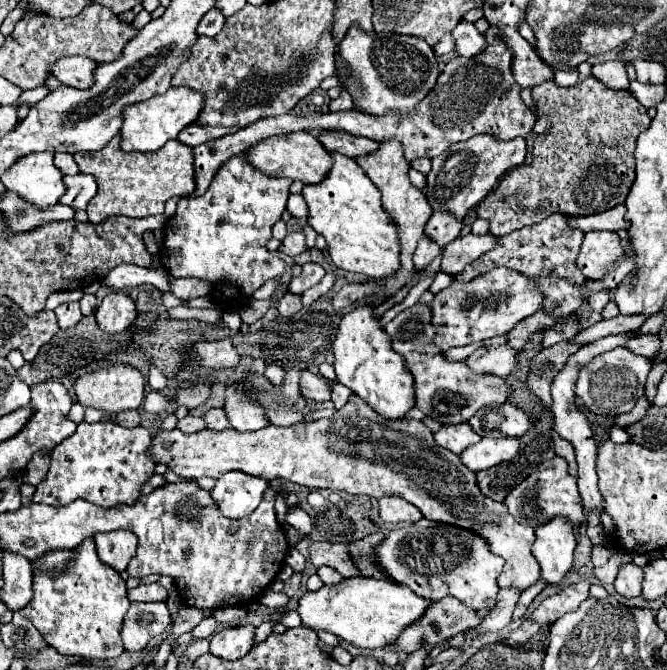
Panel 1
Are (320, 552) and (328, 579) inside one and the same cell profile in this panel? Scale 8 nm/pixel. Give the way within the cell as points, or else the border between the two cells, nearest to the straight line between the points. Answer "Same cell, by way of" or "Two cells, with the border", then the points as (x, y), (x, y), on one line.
Two cells, with the border (318, 568), (322, 566), (332, 567), (333, 569), (335, 569), (335, 571), (338, 571), (343, 577), (346, 578)

